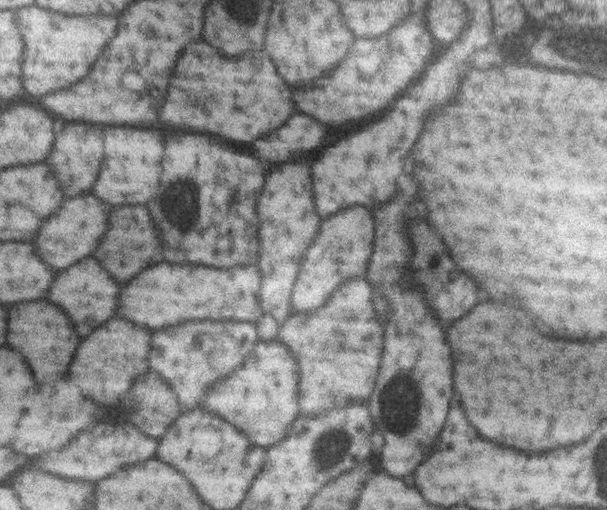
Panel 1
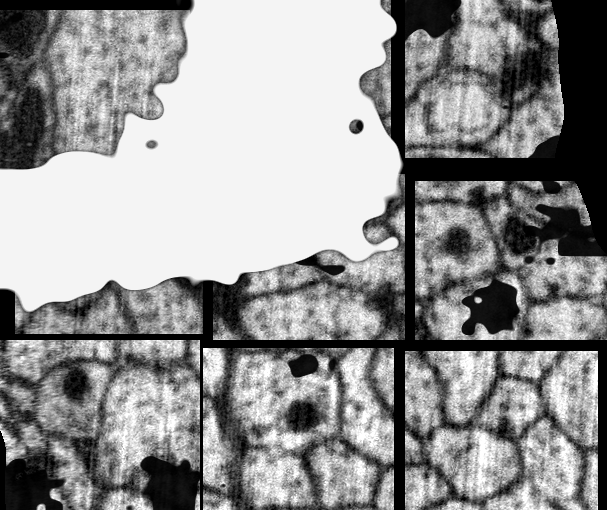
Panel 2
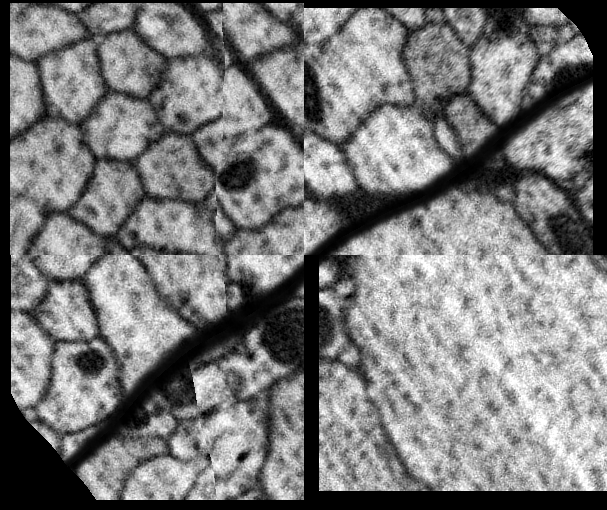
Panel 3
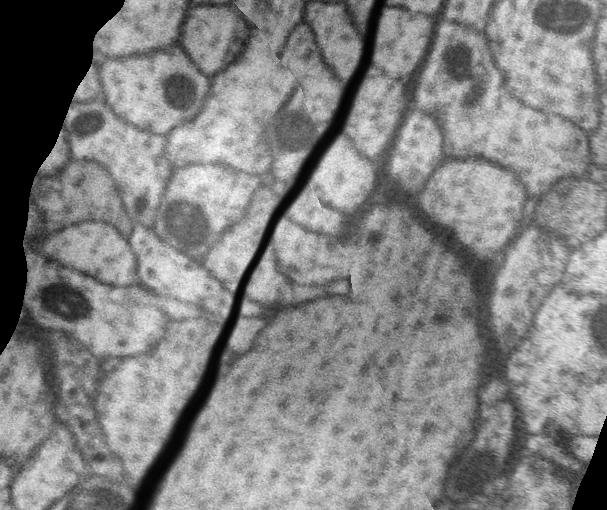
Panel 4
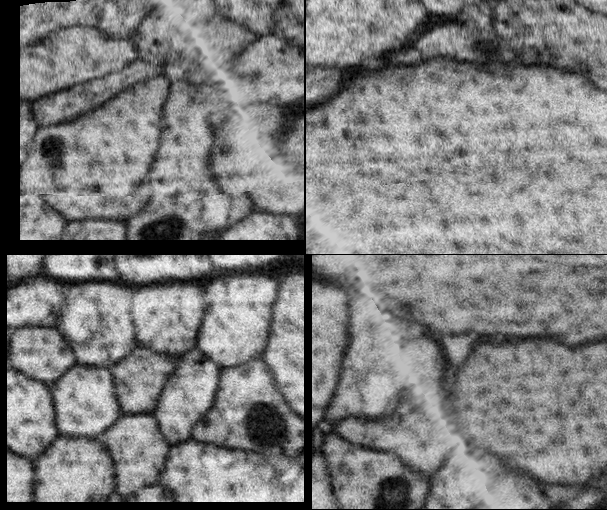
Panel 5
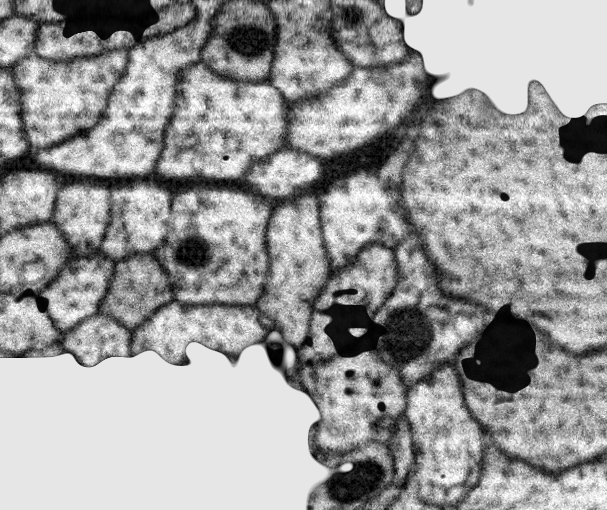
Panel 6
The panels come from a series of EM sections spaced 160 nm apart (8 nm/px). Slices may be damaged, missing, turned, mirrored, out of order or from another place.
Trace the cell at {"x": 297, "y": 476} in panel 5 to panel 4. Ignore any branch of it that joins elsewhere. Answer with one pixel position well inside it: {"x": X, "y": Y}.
{"x": 229, "y": 129}

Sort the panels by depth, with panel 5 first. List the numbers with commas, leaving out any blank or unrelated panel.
5, 4, 3, 2, 6, 1

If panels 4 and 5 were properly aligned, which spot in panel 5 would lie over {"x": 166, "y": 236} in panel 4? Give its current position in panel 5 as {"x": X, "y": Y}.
{"x": 423, "y": 502}

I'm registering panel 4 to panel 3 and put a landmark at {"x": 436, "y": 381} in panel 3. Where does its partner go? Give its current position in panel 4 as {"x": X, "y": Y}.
{"x": 255, "y": 439}

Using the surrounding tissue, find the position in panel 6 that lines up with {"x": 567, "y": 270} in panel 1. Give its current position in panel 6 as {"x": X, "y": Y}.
{"x": 587, "y": 285}

